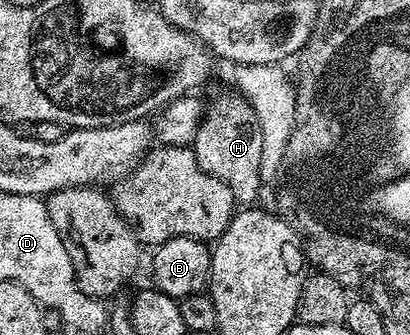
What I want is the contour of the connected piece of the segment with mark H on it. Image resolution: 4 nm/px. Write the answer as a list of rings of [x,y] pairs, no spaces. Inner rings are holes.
[[[235,95],[223,98],[215,107],[206,108],[191,147],[197,157],[197,165],[201,165],[205,173],[217,177],[217,181],[224,183],[231,190],[231,196],[236,204],[251,205],[256,202],[264,186],[261,177],[262,133],[250,102],[244,96]]]

